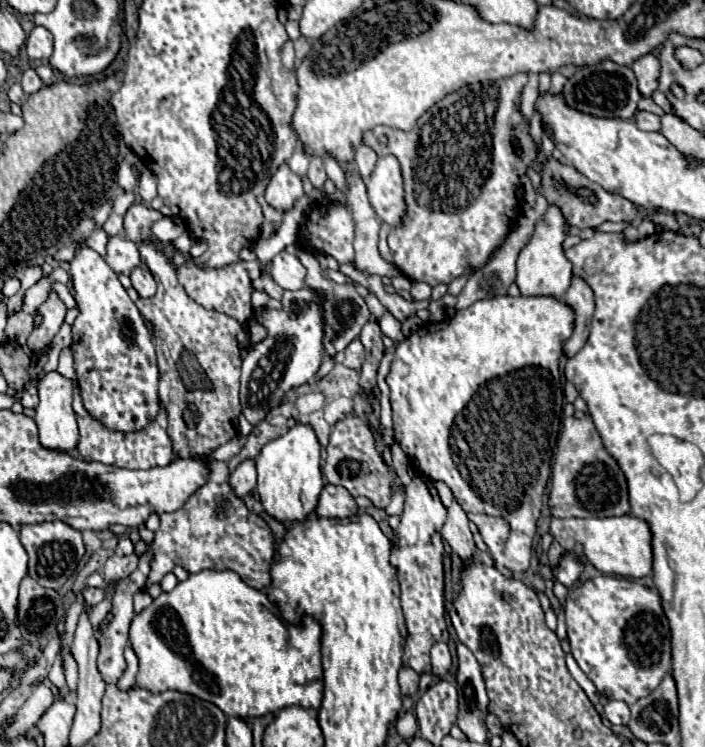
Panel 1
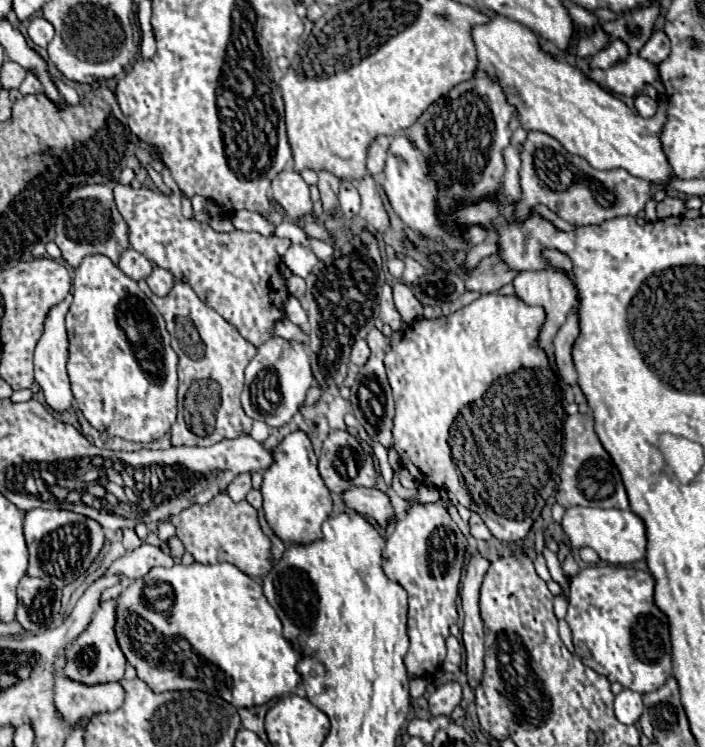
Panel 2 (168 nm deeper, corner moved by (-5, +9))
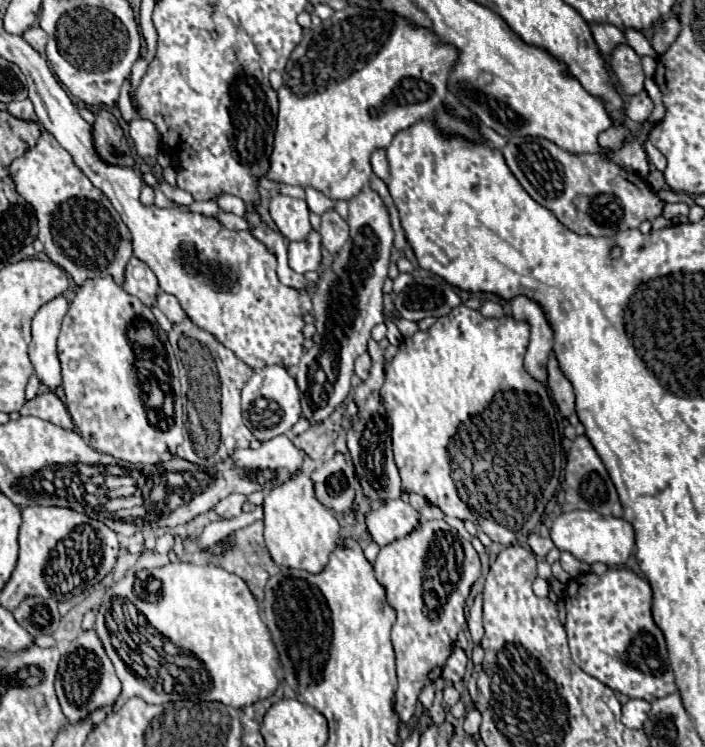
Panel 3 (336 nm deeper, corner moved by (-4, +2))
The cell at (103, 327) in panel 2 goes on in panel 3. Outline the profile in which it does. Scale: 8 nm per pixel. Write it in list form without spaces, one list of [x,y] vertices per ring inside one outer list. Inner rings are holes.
[[[111,276],[91,278],[77,290],[77,294],[69,306],[69,312],[63,318],[63,328],[61,328],[59,342],[57,342],[57,352],[59,352],[59,360],[61,360],[61,370],[63,370],[63,390],[67,396],[69,414],[77,426],[77,432],[91,448],[95,448],[97,452],[103,452],[103,454],[111,454],[111,456],[121,458],[131,464],[137,464],[137,462],[159,464],[159,462],[169,460],[175,454],[175,448],[183,442],[183,428],[185,428],[185,416],[181,410],[181,392],[179,392],[179,370],[177,370],[177,360],[175,360],[173,348],[167,340],[167,334],[159,326],[159,322],[155,320],[149,306],[143,306],[143,302],[139,302],[139,298],[127,294],[119,284],[113,282]]]

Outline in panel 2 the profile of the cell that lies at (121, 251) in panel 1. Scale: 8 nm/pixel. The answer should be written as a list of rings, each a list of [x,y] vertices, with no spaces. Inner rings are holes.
[[[134,249],[124,251],[124,255],[120,257],[118,267],[120,267],[120,271],[124,275],[128,275],[134,281],[146,279],[152,273],[152,263],[144,255],[140,255],[138,251],[134,251]]]

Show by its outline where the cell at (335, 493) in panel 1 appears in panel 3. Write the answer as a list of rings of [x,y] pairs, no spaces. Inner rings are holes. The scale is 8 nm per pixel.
[[[403,500],[375,502],[365,514],[369,534],[379,546],[407,536],[419,522],[419,512]]]

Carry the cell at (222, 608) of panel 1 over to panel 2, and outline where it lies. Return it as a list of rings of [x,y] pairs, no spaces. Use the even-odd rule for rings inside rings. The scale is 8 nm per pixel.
[[[194,561],[192,565],[174,563],[168,569],[152,567],[148,575],[134,579],[120,593],[114,631],[126,661],[136,669],[138,679],[154,693],[204,687],[204,693],[212,695],[212,691],[216,691],[216,695],[234,707],[254,707],[264,705],[274,697],[294,693],[300,683],[300,675],[296,673],[300,653],[284,639],[280,619],[264,597],[262,585],[230,563],[204,565]],[[130,609],[152,623],[166,639],[188,639],[192,651],[204,659],[200,675],[188,679],[170,665],[160,667],[158,663],[148,663],[148,659],[140,657],[136,651],[126,649],[130,647],[126,635],[126,617],[130,615]]]

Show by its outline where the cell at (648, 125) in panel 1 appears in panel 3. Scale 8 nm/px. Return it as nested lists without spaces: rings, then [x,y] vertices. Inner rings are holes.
[[[643,90],[641,94],[631,96],[629,106],[627,106],[627,116],[629,116],[633,122],[643,124],[643,122],[651,116],[651,112],[653,112],[653,102],[649,100],[649,96],[647,96],[645,90]]]

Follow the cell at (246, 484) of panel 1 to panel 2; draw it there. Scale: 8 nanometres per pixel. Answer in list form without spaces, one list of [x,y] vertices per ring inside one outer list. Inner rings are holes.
[[[238,475],[226,489],[226,493],[232,497],[232,501],[240,503],[246,499],[248,491],[252,489],[252,483],[250,483],[250,475]]]

